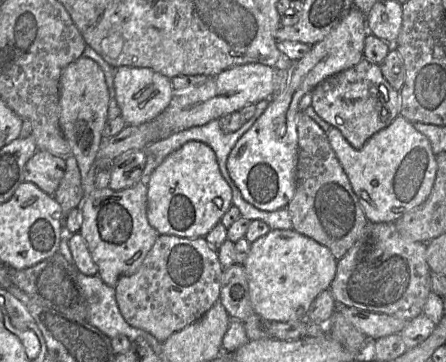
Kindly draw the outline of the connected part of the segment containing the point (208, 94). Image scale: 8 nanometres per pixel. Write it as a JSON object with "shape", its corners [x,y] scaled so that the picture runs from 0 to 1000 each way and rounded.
{"shape":[[[545,177],[482,210],[469,210],[453,235],[413,251],[390,251],[374,298],[343,331],[307,348],[283,348],[267,370],[233,381],[222,406],[220,434],[260,439],[296,414],[323,414],[332,401],[415,356],[451,348],[475,331],[489,331],[502,318],[536,309],[554,290],[576,287],[585,276],[605,276],[612,265],[612,257],[605,257],[612,238],[621,235],[621,254],[635,251],[648,210],[646,193],[621,193],[587,177]]]}

